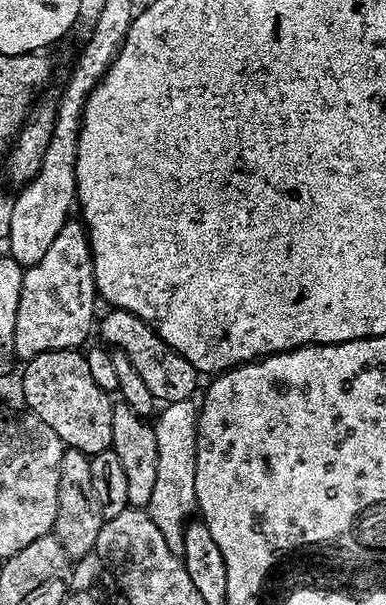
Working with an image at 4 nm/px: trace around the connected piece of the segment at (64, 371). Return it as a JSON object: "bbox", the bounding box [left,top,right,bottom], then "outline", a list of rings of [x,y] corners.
{"bbox":[21,349,114,456],"outline":[[[80,349],[56,350],[55,352],[43,352],[39,356],[28,359],[24,363],[25,371],[21,374],[21,394],[25,397],[24,405],[30,414],[39,416],[43,424],[48,424],[55,436],[64,442],[71,450],[81,450],[90,456],[110,449],[111,447],[111,412],[114,399],[110,391],[99,388],[91,371],[87,368],[87,360]]]}

